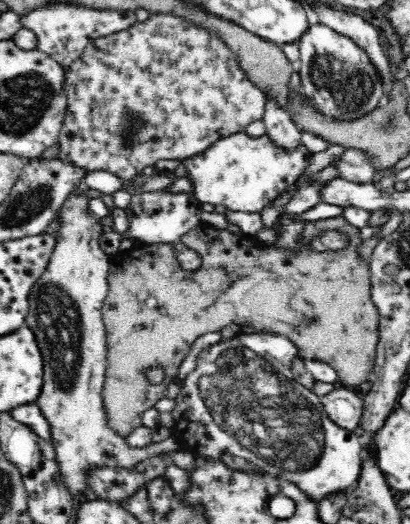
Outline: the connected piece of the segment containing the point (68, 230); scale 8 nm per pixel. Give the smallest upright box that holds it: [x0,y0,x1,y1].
[25,185,179,496]

